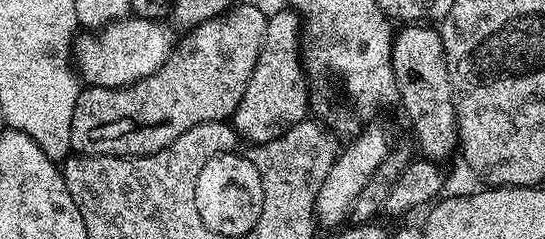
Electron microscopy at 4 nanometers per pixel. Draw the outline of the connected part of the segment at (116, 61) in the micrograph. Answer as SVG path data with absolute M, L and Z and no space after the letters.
M114 18L108 25L94 30L89 35L78 34L71 47L76 70L80 78L90 87L138 83L161 67L175 46L175 39L169 36L170 28L152 19Z

